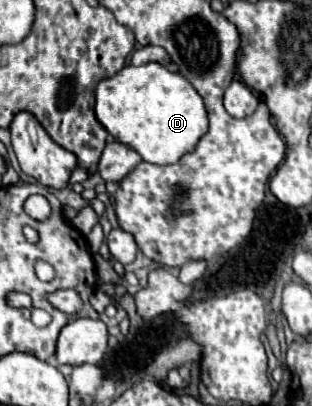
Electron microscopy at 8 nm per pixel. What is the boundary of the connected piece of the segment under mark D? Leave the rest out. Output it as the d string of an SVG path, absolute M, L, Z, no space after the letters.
M149 63L141 67L125 65L117 75L107 77L97 85L95 97L95 115L99 123L109 131L109 135L113 135L115 141L137 151L147 163L169 165L177 161L181 155L191 151L193 145L197 145L199 137L207 129L207 113L199 93L193 89L193 85L189 85L189 81L185 81L181 73L171 73L159 63Z

